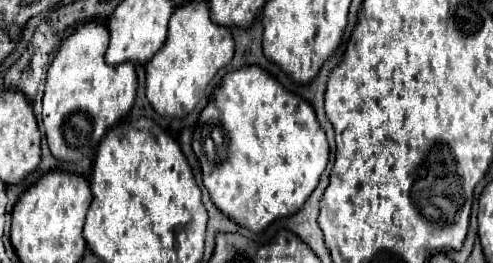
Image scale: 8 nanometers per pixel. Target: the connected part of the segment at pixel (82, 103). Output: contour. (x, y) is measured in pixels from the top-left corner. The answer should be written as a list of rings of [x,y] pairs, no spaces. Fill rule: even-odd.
[[[88,22],[60,46],[48,68],[42,124],[50,152],[58,160],[78,162],[80,158],[94,154],[104,132],[126,116],[134,104],[138,88],[134,64],[106,64],[104,54],[108,42],[108,28],[98,22]]]

